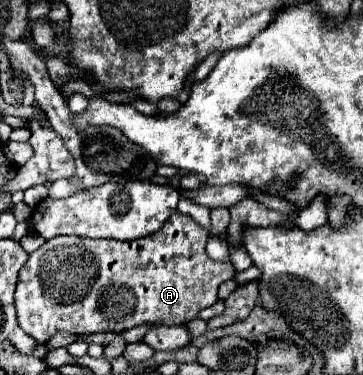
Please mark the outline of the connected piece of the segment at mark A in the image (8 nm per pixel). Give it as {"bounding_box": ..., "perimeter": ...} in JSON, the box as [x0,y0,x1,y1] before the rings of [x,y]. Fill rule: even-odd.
{"bounding_box":[16,214,236,344],"perimeter":[[[172,214],[168,222],[152,236],[136,242],[120,240],[92,240],[80,236],[56,236],[46,240],[36,252],[30,254],[26,264],[20,268],[16,284],[16,312],[20,328],[36,342],[44,344],[56,332],[70,334],[96,334],[116,332],[122,334],[134,326],[180,326],[188,324],[198,316],[200,310],[208,308],[218,300],[218,286],[236,276],[232,262],[212,260],[206,252],[208,232],[198,226],[190,216]]]}

